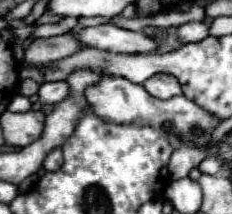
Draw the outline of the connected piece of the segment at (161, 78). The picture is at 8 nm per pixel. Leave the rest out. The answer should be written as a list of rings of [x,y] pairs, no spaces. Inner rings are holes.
[[[157,73],[153,77],[149,77],[143,83],[145,91],[157,99],[171,99],[175,95],[181,95],[181,85],[173,75],[167,73]]]

